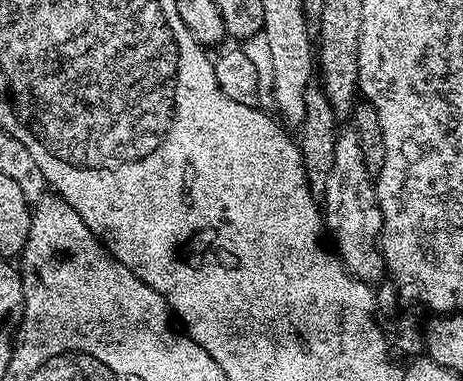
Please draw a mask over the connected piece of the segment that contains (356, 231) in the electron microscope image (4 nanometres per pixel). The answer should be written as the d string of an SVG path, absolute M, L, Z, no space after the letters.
M351 128L342 129L337 135L335 165L327 176L327 188L323 195L323 226L328 237L329 234L333 237L331 246L341 265L353 278L373 284L386 277L385 261L379 245L381 209L377 203L377 187L367 172L367 164L363 164L359 136Z

